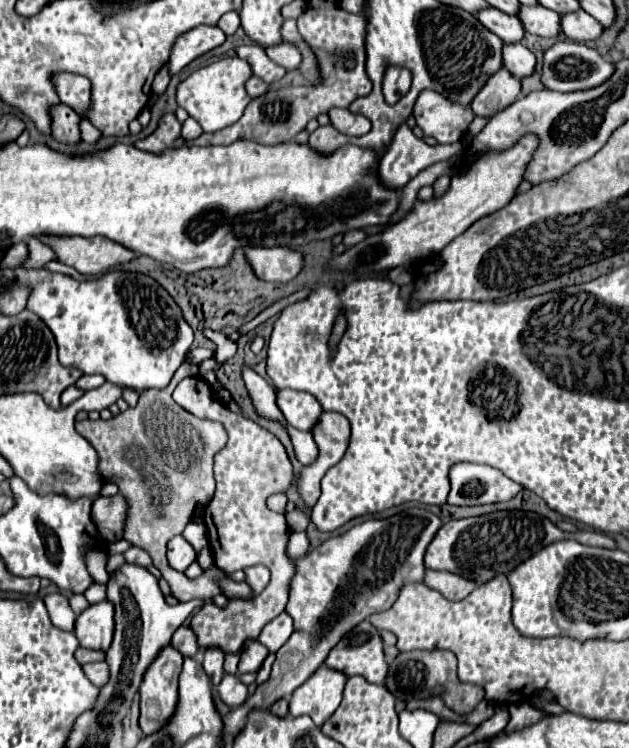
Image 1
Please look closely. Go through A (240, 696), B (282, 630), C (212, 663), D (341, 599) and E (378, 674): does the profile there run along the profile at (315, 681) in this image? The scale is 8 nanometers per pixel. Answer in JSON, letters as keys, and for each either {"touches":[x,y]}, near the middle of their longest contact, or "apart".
{"A":"apart","B":"apart","C":"apart","D":{"touches":[306,679]},"E":{"touches":[336,669]}}

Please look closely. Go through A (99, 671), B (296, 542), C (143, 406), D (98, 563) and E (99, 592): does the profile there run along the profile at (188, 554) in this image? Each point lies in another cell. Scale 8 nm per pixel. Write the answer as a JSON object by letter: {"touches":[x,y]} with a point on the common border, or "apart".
{"A":"apart","B":"apart","C":{"touches":[167,558]},"D":"apart","E":"apart"}

